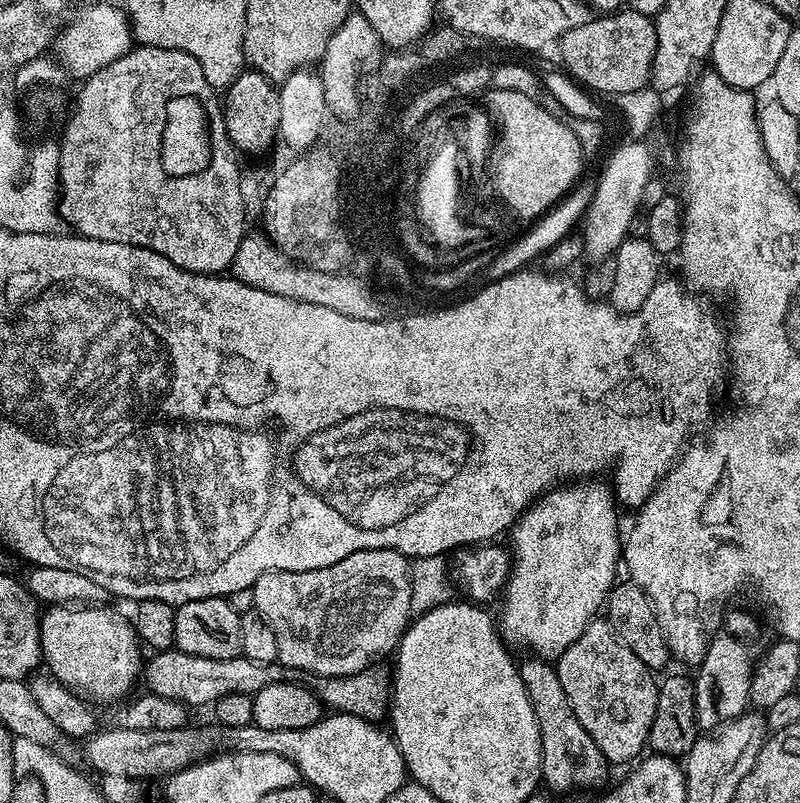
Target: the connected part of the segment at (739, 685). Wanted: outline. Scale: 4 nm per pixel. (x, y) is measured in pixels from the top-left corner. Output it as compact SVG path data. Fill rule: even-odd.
M720 630L708 642L704 651L704 659L695 669L694 706L696 707L696 723L701 729L715 730L721 724L743 716L749 705L748 694L752 685L753 667L758 659L758 651L744 636L735 636L732 632Z

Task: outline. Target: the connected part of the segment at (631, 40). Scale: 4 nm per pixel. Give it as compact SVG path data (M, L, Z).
M631 10L600 14L560 37L559 48L567 75L593 93L609 92L613 98L619 98L649 87L656 49L656 25L653 17Z

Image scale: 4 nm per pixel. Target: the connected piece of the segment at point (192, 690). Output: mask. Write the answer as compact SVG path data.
M173 646L157 651L156 656L147 657L142 668L143 683L148 683L147 691L153 696L177 700L180 704L205 704L211 706L218 698L226 698L226 694L246 694L252 696L262 686L270 686L274 682L285 679L299 681L302 674L297 668L285 668L283 664L259 664L244 655L234 658L202 658L194 654L186 654Z

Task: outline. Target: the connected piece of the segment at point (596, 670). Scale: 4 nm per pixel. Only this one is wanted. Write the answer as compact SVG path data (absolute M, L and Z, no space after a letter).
M604 618L590 621L580 637L565 652L560 653L554 667L558 674L558 682L562 682L562 690L566 690L570 710L576 715L578 722L582 722L586 734L594 738L598 750L602 750L609 765L624 764L632 759L635 761L645 751L650 722L654 722L654 710L658 706L658 680L657 677L652 677L655 676L653 669L647 668L642 658L638 658L634 650L627 648L616 637Z

